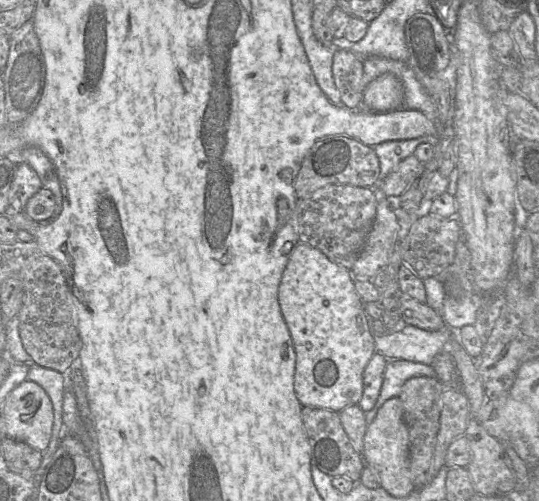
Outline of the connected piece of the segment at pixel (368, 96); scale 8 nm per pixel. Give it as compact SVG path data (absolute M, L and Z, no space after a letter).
M384 73L371 81L364 90L362 107L376 112L392 111L404 106L402 81L391 73Z

